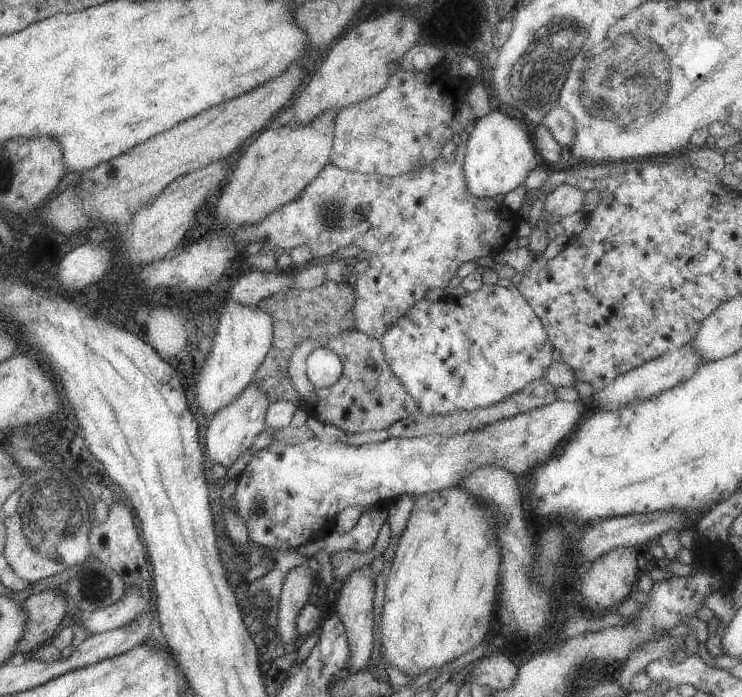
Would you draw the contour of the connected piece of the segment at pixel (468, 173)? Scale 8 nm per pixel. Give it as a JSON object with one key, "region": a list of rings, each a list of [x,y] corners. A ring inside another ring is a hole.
{"region":[[[499,106],[492,107],[487,115],[477,118],[469,128],[462,164],[468,193],[476,196],[477,199],[486,199],[517,188],[524,182],[529,172],[537,166],[537,153],[529,128],[521,120],[503,113],[499,110]]]}

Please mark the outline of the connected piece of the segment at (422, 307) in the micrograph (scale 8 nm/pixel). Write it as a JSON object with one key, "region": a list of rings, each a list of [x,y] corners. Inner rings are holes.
{"region":[[[482,284],[479,290],[459,291],[436,302],[417,301],[380,338],[384,358],[407,394],[424,415],[450,415],[486,407],[506,399],[535,378],[543,378],[555,349],[538,316],[512,286]]]}

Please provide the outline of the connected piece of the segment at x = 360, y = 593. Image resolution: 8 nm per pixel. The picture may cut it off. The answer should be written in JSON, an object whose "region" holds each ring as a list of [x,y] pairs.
{"region":[[[363,566],[352,570],[348,574],[339,588],[337,594],[337,602],[335,602],[335,612],[339,616],[347,635],[347,646],[349,646],[349,662],[347,662],[347,670],[351,673],[359,672],[359,670],[366,670],[367,662],[371,656],[372,650],[372,634],[373,630],[373,593],[375,586],[373,581],[375,576],[371,572],[371,566]]]}

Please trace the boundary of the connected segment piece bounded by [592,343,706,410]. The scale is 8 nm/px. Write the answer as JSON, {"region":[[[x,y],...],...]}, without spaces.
{"region":[[[689,344],[680,346],[677,350],[660,354],[657,358],[644,362],[641,366],[631,369],[618,377],[615,377],[605,388],[592,393],[593,406],[598,408],[620,408],[633,400],[656,397],[660,392],[673,388],[688,378],[691,378],[696,370],[703,364],[704,358]]]}

